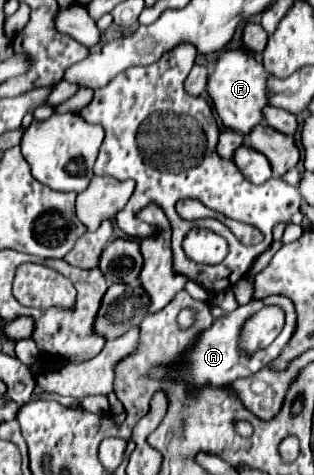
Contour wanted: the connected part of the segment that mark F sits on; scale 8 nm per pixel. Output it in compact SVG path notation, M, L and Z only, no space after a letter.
M228 49L218 55L214 71L208 75L206 91L224 127L246 135L256 123L262 121L262 107L268 105L264 95L266 75L268 73L264 71L264 67L254 59L248 49Z

